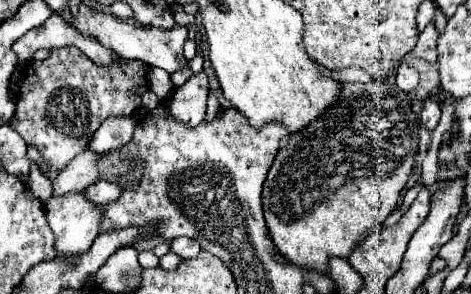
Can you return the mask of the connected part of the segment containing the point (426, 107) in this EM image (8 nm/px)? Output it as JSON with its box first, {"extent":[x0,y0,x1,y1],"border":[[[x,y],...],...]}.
{"extent":[421,98,441,132],"border":[[[427,98],[425,104],[423,104],[423,110],[421,110],[421,122],[425,124],[425,128],[429,132],[433,132],[435,126],[437,126],[437,122],[439,122],[439,118],[441,118],[439,104],[433,98]]]}

